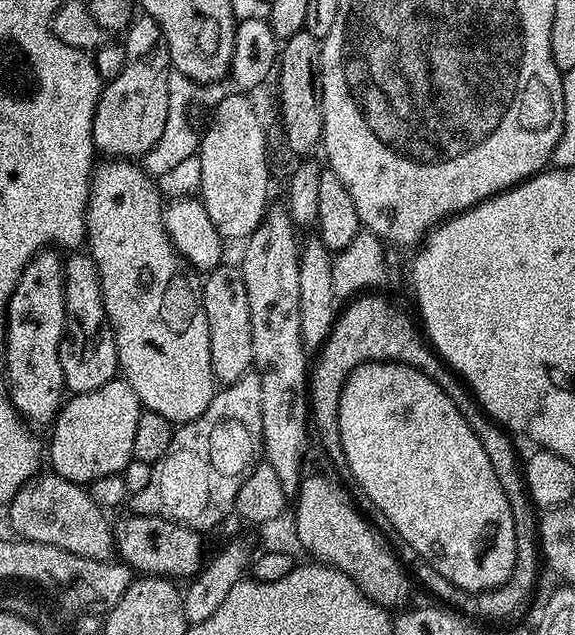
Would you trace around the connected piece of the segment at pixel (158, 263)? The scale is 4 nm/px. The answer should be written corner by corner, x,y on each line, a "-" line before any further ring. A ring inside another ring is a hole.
105,158
94,167
85,211
85,239
88,255
99,270
103,306
115,338
117,367
131,390
135,390
144,411
163,414
163,418
180,426
199,418
211,406
215,381
211,370
211,338
201,297
203,280
198,269
171,242
165,228
165,209
154,177
140,163

